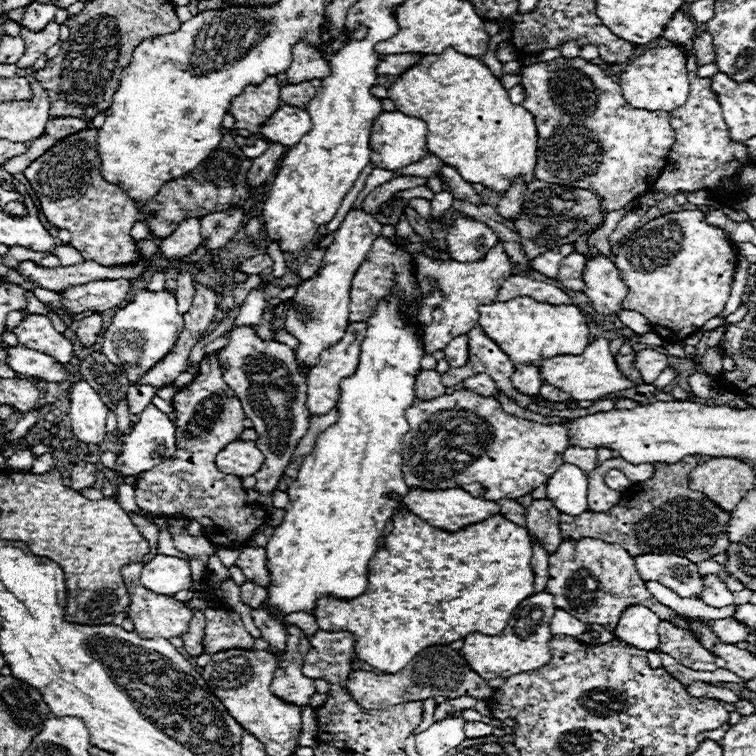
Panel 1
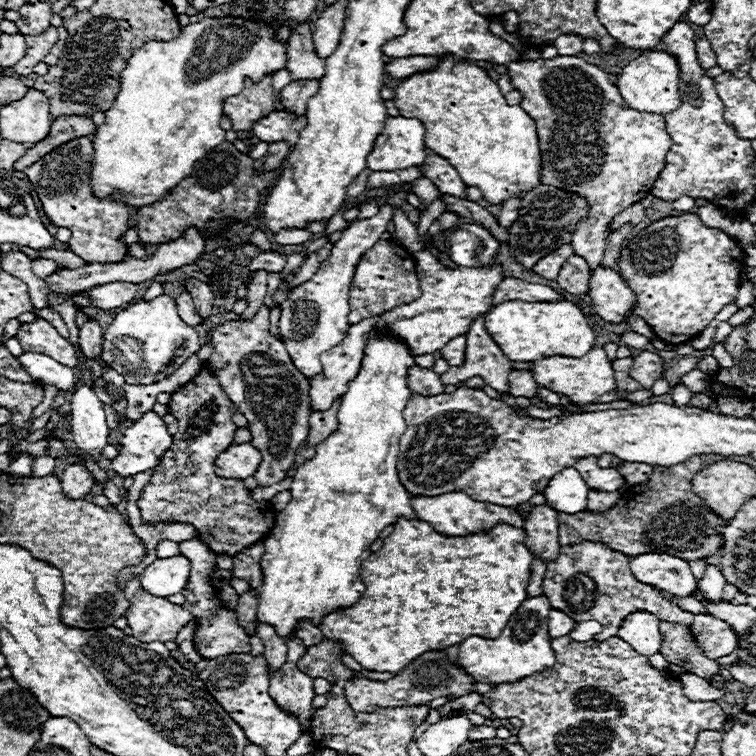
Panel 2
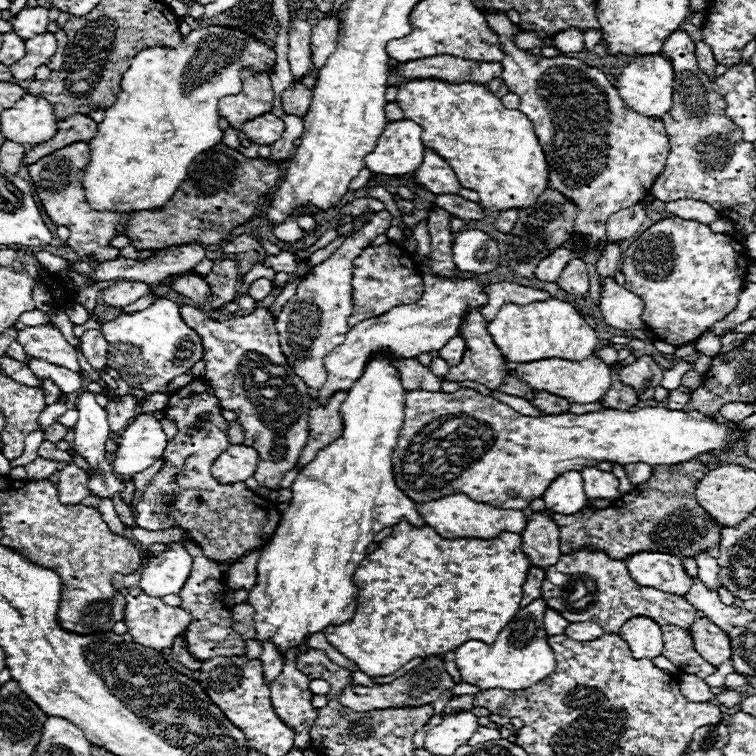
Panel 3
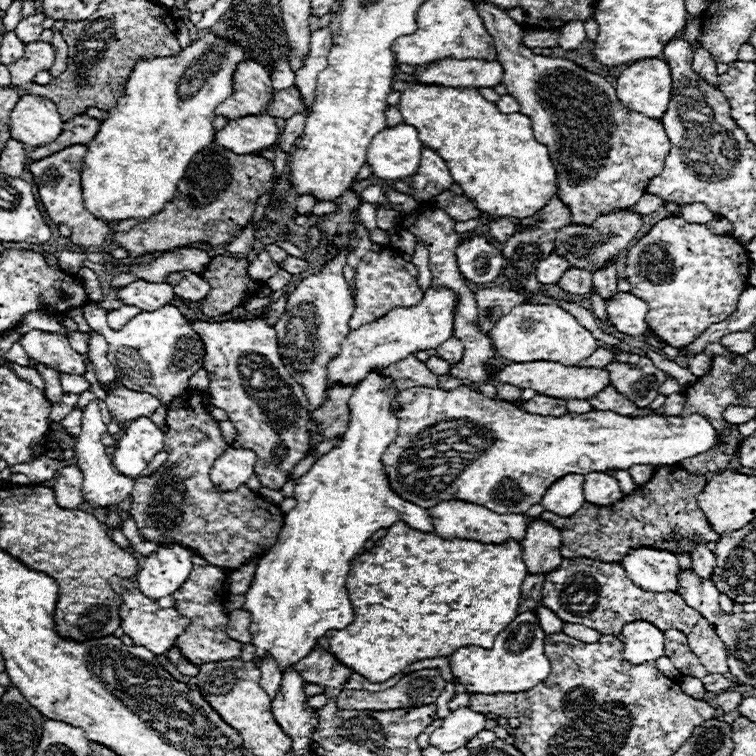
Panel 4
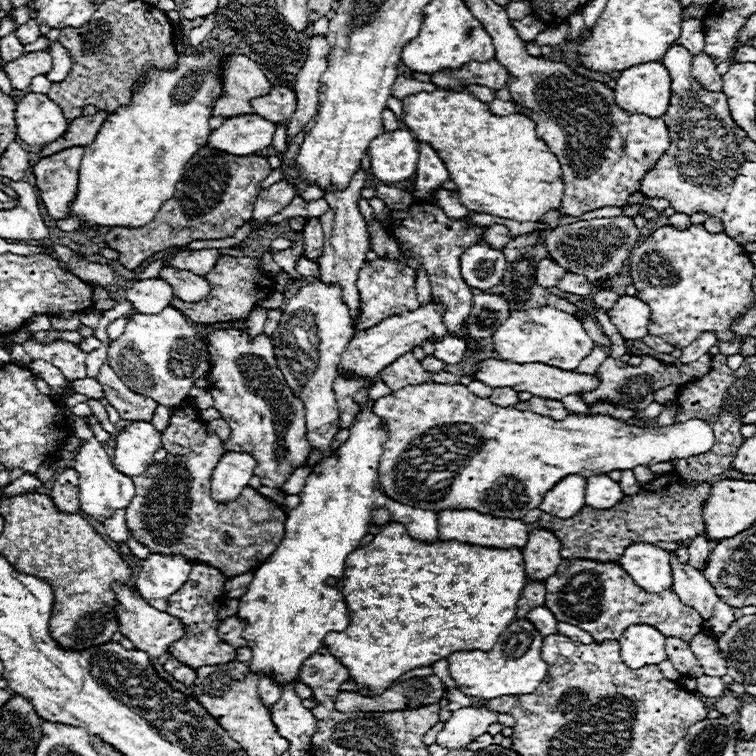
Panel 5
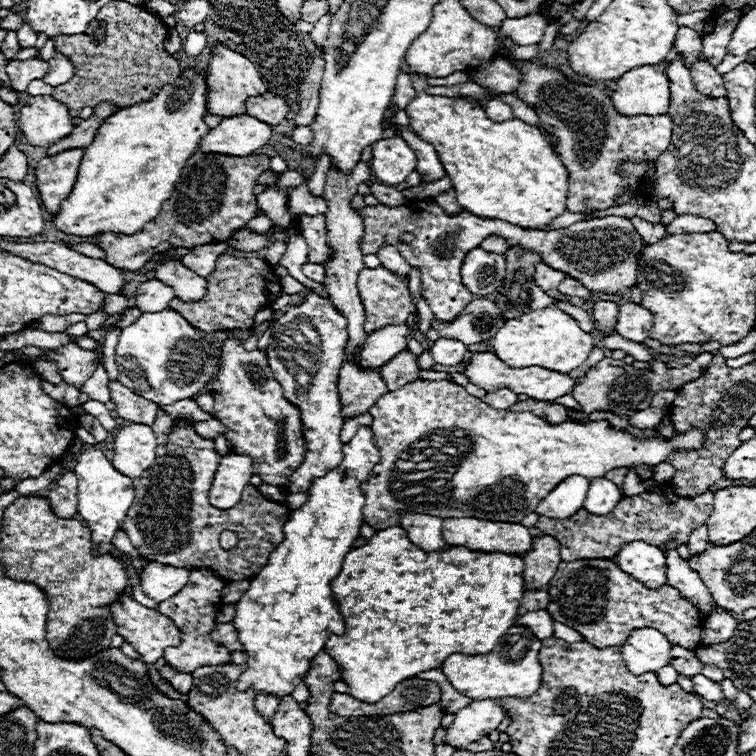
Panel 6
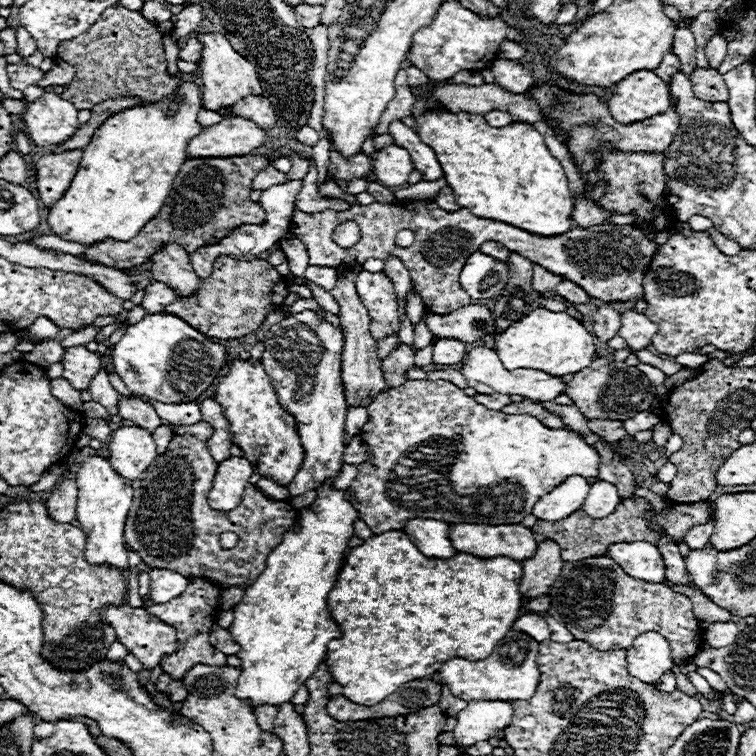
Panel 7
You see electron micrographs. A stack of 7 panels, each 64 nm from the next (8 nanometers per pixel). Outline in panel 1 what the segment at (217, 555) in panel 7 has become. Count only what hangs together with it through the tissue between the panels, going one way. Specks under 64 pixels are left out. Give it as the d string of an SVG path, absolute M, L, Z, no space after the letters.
M212 352L210 356L206 356L202 360L198 376L188 386L184 386L176 392L176 396L172 398L172 406L174 406L174 414L176 414L176 426L178 426L176 428L176 452L170 458L164 458L160 464L156 464L156 468L144 472L144 478L140 480L140 484L136 488L136 504L142 512L152 514L152 516L194 520L206 530L204 536L212 544L218 544L224 548L240 548L242 544L246 544L252 538L254 530L268 524L270 514L260 504L248 504L242 480L238 476L224 476L222 472L218 472L218 468L214 464L216 454L220 450L224 450L230 442L234 442L238 438L238 434L244 430L242 406L234 398L234 392L222 380L222 368L216 360L216 352Z

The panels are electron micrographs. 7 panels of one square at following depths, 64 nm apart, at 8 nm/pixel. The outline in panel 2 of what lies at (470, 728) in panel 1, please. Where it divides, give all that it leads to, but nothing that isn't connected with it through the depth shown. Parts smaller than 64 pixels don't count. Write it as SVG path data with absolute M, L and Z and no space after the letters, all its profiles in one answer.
M474 726L472 732L468 732L468 738L472 742L488 740L488 738L494 738L494 736L496 736L496 728L492 728L492 726Z

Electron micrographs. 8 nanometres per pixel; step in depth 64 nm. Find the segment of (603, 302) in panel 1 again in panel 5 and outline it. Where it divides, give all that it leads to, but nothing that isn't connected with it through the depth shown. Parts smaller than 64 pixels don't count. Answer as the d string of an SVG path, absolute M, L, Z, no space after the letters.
M622 296L610 312L612 324L626 340L642 340L648 334L650 308L634 296Z

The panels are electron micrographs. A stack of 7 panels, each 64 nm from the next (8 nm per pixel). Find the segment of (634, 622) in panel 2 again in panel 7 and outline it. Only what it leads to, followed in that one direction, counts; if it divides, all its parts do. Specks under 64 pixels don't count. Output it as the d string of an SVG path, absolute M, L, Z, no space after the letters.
M658 632L640 634L628 652L628 672L630 676L658 686L662 674L672 670L670 646Z

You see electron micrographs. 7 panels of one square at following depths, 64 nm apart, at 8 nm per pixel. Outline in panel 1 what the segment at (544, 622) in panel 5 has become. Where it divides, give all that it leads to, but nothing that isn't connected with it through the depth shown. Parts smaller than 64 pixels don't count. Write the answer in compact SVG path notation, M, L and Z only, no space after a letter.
M556 610L554 612L554 618L552 618L552 622L550 622L550 632L552 632L552 636L578 636L580 632L584 632L586 630L586 624L584 622L580 622L580 620L576 620L574 616L570 616L568 612L564 612L564 610Z

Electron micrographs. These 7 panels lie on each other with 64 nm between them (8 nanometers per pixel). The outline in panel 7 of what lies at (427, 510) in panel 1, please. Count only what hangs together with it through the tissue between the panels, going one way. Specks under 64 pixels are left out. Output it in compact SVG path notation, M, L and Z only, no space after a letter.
M452 524L452 544L458 552L480 558L508 556L524 562L538 550L538 542L530 528L516 526L486 526L486 524Z

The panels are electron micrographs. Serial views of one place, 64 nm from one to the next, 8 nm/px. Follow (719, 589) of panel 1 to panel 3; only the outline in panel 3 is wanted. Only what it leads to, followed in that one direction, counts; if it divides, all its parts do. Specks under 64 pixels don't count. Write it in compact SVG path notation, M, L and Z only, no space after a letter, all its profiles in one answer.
M700 552L698 556L694 556L696 564L698 564L698 578L702 578L708 588L712 590L718 590L720 584L718 584L718 564L716 564L716 558L710 556L708 552Z

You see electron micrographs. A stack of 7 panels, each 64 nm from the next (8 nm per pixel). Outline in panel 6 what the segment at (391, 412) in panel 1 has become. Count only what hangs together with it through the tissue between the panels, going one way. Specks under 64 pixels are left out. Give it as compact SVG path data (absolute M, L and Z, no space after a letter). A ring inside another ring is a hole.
M362 426L354 434L354 438L348 444L344 444L342 450L344 450L344 458L340 468L334 468L320 480L312 482L308 502L302 508L292 510L292 516L284 526L284 542L274 552L270 552L268 564L258 572L258 576L250 582L248 590L236 604L234 628L248 656L246 658L248 670L242 672L242 676L236 682L236 688L240 692L252 688L254 694L274 694L278 698L292 694L294 688L304 680L304 674L310 670L312 658L320 650L324 650L326 638L330 634L336 636L344 634L344 620L332 600L330 584L334 576L340 574L342 560L346 552L352 550L352 542L360 536L360 524L364 522L362 516L364 496L360 492L360 482L368 478L372 466L380 456L378 456L378 448L372 444L372 430L368 426ZM404 514L402 528L408 532L408 538L424 552L440 552L450 548L450 544L442 538L442 520L436 516Z

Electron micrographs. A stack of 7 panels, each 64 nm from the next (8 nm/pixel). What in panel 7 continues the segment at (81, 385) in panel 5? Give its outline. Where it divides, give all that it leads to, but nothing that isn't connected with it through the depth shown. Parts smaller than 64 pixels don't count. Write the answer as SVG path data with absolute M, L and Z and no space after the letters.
M100 368L98 376L92 380L88 392L92 394L92 400L100 402L110 414L118 414L118 392L112 388L112 384L108 382L108 376L102 368Z

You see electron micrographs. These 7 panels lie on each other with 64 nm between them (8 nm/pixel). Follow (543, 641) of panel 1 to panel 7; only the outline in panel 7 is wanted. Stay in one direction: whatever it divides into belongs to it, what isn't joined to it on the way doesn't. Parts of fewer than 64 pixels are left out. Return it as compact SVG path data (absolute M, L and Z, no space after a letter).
M510 630L504 640L494 648L488 660L470 662L470 660L448 660L440 668L440 680L450 692L460 700L528 700L540 682L540 672L536 664L538 642L528 634Z

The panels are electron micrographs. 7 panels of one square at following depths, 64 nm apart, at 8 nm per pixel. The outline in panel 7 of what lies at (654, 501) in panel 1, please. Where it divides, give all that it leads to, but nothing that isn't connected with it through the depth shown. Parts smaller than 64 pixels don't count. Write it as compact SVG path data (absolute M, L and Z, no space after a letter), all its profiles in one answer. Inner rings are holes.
M632 498L632 500L624 500L620 504L620 508L616 508L616 512L612 512L612 516L604 518L604 520L592 520L588 514L574 512L572 516L558 520L556 524L548 524L544 520L538 520L530 530L534 534L540 534L548 540L554 540L560 550L562 550L562 560L564 562L576 562L576 560L584 560L584 558L592 558L592 556L606 556L606 548L612 542L636 542L636 540L646 540L656 544L658 542L658 534L652 532L648 528L648 522L644 518L646 512L652 512L650 504L644 498ZM700 502L700 504L672 504L672 510L668 514L654 514L656 522L668 532L668 536L672 536L676 542L684 540L684 534L698 526L698 524L706 524L706 520L710 518L710 510L712 510L712 502Z

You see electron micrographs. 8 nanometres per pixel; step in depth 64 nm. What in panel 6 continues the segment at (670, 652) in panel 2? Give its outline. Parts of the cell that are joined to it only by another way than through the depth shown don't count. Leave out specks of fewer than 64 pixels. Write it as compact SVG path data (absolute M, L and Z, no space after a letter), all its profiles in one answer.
M672 646L670 664L674 666L674 670L678 674L684 674L684 676L696 676L696 674L702 672L702 664L696 660L694 652L686 650L686 648L680 648L680 646Z

